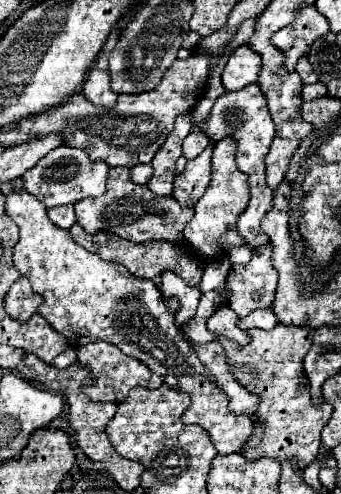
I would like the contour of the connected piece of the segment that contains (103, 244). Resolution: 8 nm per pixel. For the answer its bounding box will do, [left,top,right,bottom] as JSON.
[69,223,203,287]

